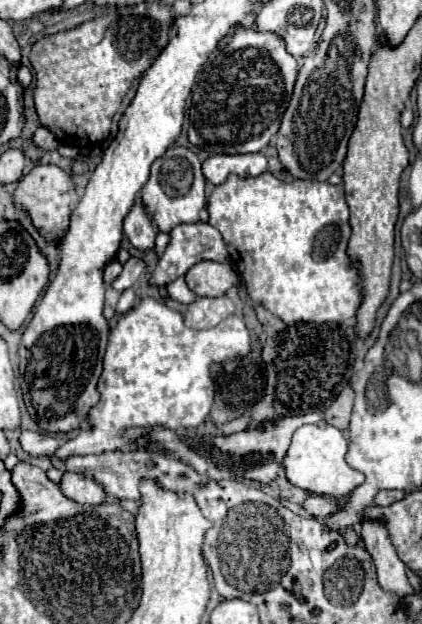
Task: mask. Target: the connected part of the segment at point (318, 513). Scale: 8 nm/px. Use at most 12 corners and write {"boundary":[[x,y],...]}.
{"boundary":[[309,497],[303,507],[313,517],[329,517],[343,509],[327,497]]}

